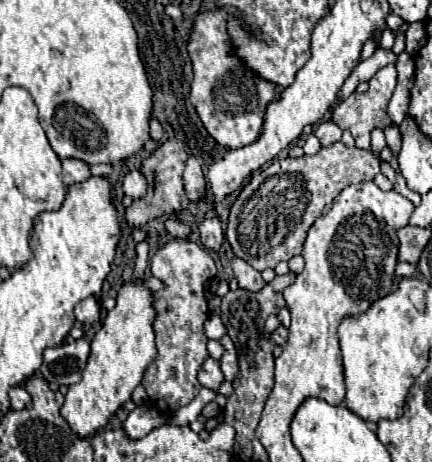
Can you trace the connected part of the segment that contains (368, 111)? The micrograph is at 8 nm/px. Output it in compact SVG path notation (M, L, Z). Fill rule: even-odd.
M386 65L370 79L370 87L368 87L366 93L354 92L350 97L334 107L332 121L340 129L348 129L352 133L352 137L356 139L356 147L370 149L370 133L372 133L372 129L386 129L386 127L392 125L392 121L390 121L390 117L386 113L386 107L388 107L388 101L390 101L390 97L394 93L394 87L396 87L396 67Z

